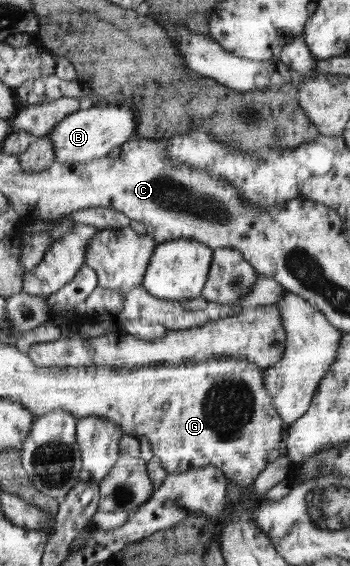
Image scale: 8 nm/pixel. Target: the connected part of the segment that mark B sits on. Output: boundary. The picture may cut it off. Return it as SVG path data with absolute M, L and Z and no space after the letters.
M101 102L99 105L67 115L63 122L48 134L48 138L53 143L55 161L76 164L106 157L116 147L122 147L124 142L138 139L136 129L138 129L138 122L131 107Z

